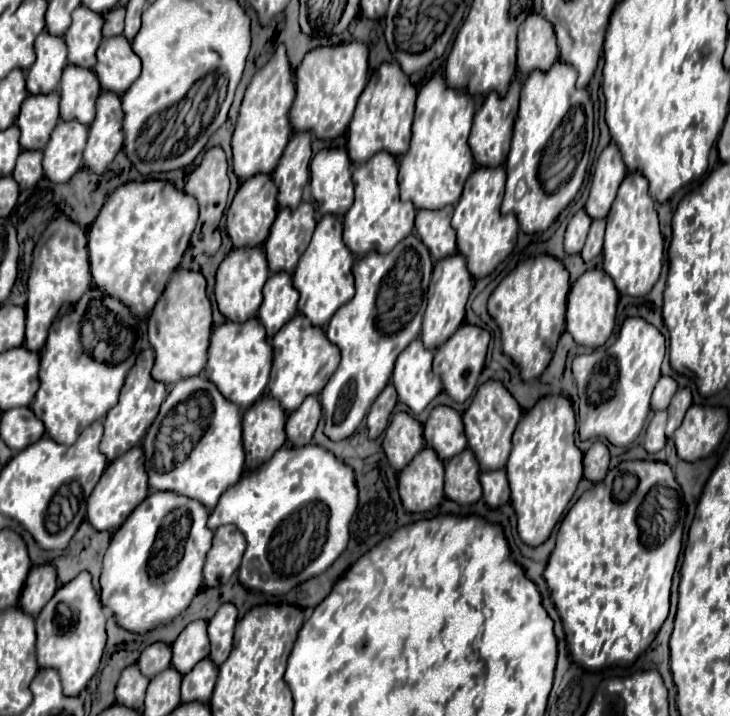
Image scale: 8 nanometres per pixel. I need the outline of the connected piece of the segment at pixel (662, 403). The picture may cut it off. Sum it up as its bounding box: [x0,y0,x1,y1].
[652,376,678,410]

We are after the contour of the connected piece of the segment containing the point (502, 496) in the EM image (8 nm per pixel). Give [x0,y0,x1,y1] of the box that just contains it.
[480,468,510,508]

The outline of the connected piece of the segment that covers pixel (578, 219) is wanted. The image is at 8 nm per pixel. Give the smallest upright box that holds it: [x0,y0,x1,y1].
[564,210,592,256]

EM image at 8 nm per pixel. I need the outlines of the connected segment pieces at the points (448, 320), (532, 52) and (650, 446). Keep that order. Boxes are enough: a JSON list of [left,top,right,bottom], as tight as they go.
[[422,254,474,350],[518,12,558,76],[644,412,666,454]]

